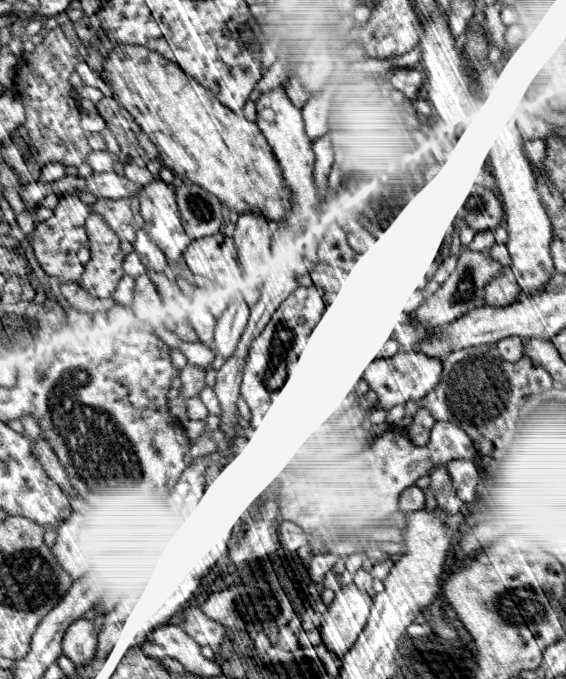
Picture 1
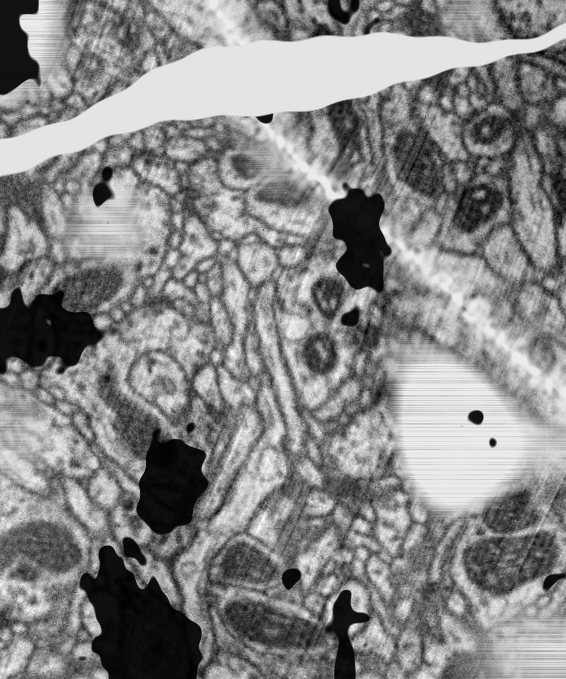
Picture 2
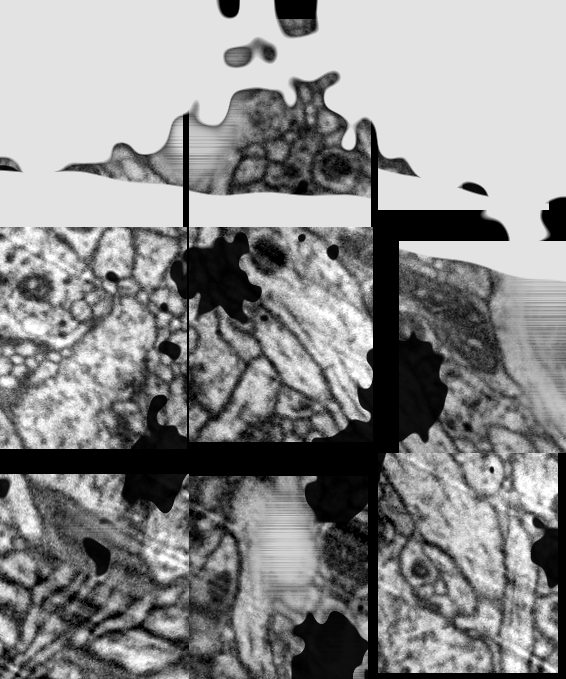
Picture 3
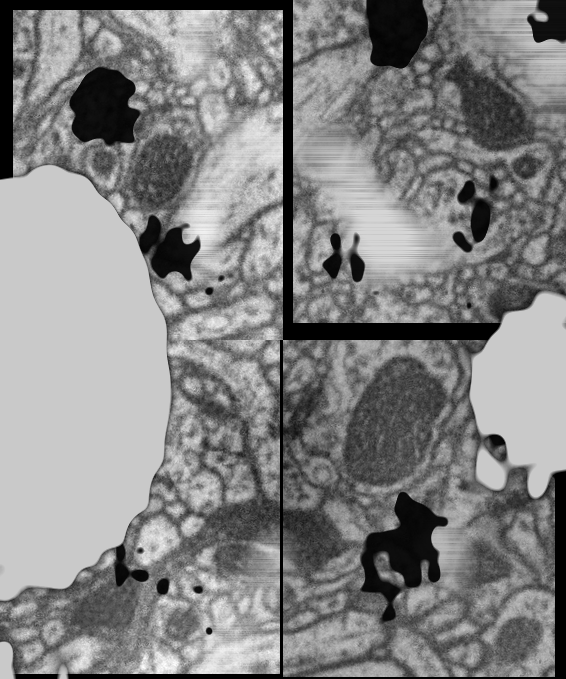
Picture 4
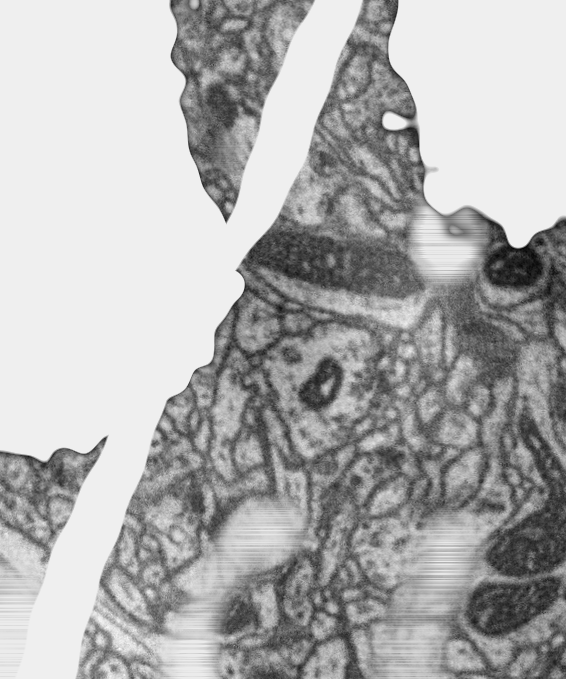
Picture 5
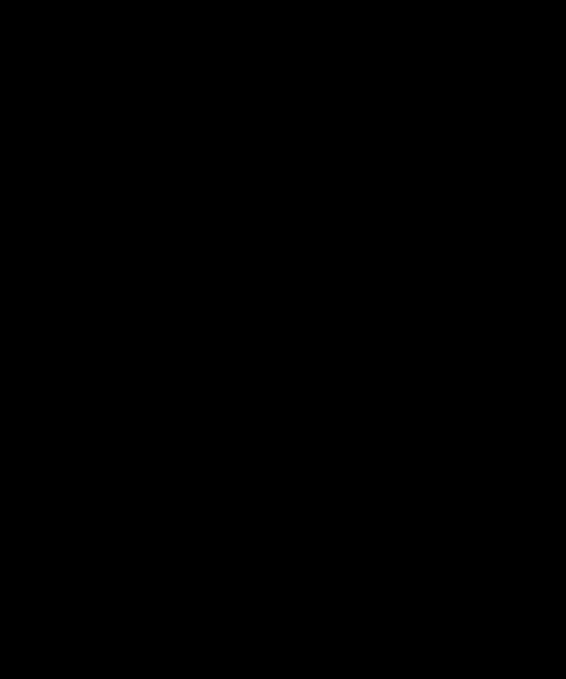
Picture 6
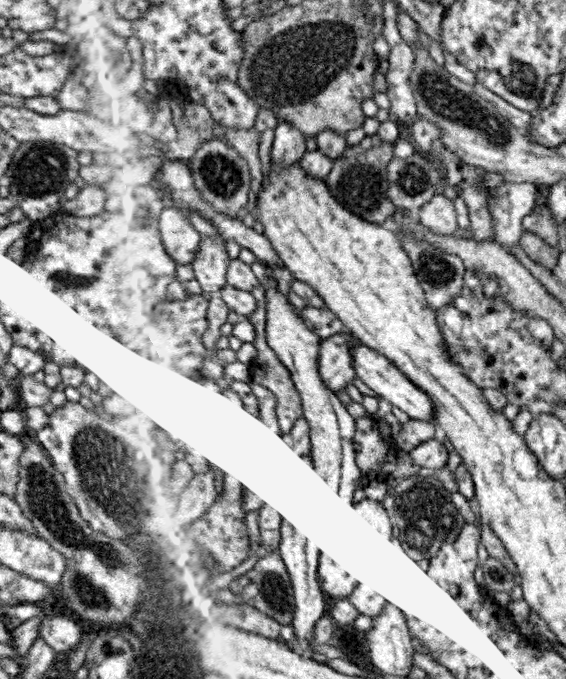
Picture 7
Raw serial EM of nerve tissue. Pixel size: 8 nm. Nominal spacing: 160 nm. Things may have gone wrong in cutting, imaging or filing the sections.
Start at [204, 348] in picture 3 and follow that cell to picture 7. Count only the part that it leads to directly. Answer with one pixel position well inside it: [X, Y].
[267, 370]

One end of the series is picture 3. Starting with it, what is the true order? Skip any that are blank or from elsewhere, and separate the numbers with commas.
3, 7, 4, 1, 2, 5

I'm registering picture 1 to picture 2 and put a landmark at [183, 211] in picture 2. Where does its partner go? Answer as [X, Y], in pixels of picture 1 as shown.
[139, 259]

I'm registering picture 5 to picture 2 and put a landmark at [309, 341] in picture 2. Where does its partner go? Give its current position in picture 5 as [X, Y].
[302, 397]

